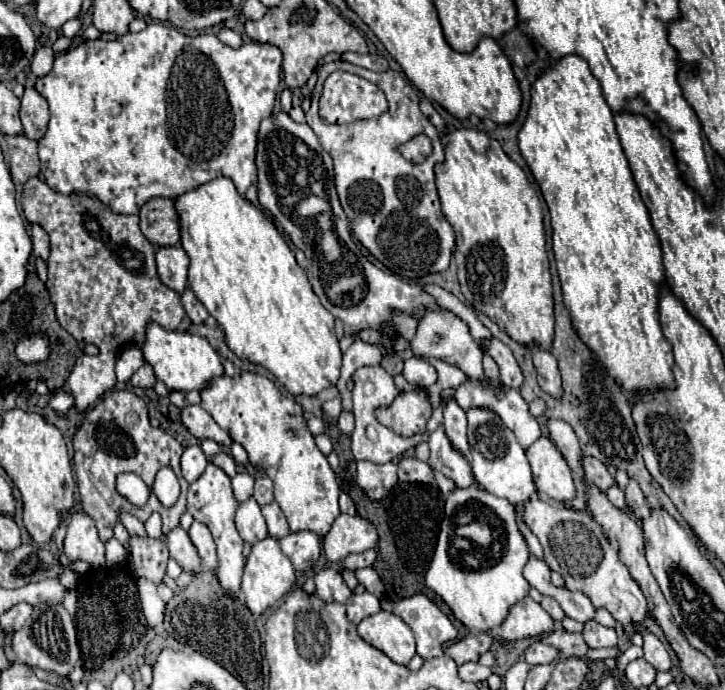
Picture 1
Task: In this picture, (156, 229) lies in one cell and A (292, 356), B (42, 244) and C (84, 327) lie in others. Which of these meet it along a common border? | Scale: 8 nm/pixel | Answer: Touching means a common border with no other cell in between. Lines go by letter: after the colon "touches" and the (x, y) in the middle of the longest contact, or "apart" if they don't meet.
A: touches (178, 221)
B: apart
C: touches (143, 233)

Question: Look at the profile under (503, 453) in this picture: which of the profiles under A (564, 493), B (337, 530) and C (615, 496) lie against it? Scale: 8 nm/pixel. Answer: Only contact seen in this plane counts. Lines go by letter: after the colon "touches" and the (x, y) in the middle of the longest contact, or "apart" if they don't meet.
A: touches (531, 472)
B: apart
C: apart

